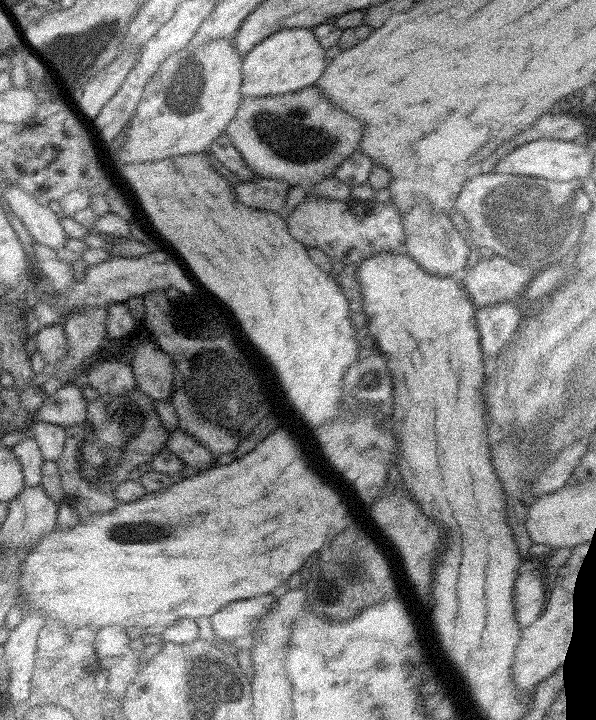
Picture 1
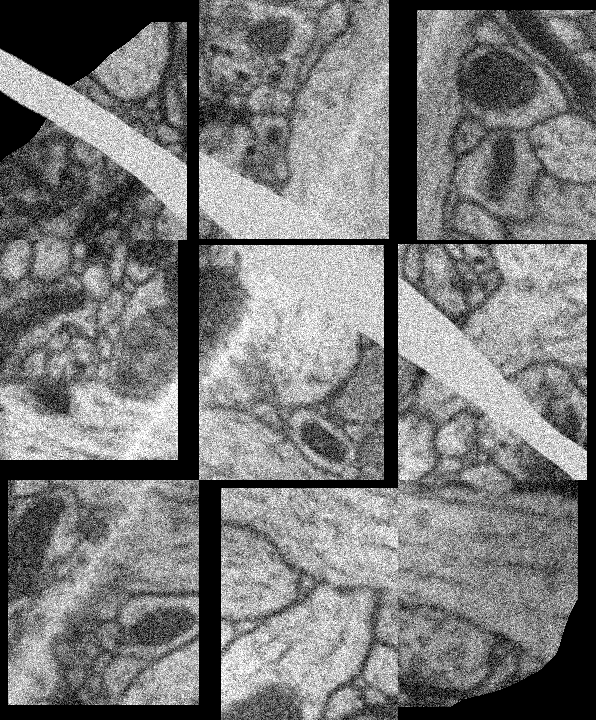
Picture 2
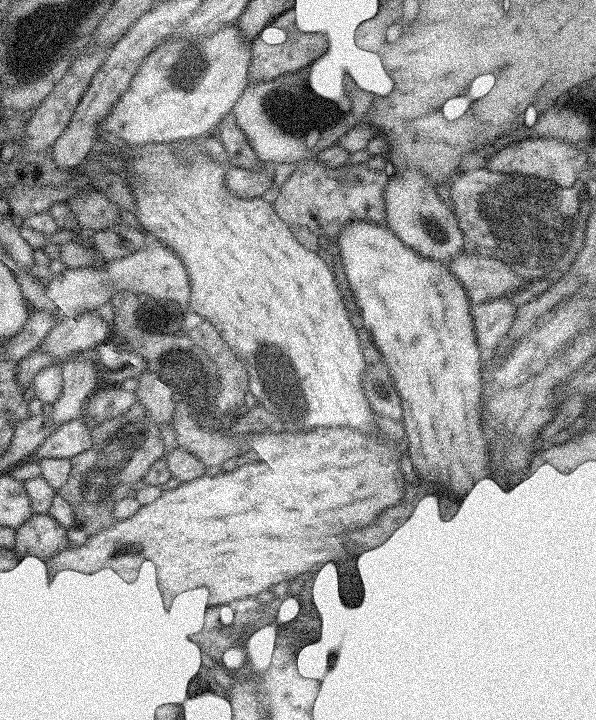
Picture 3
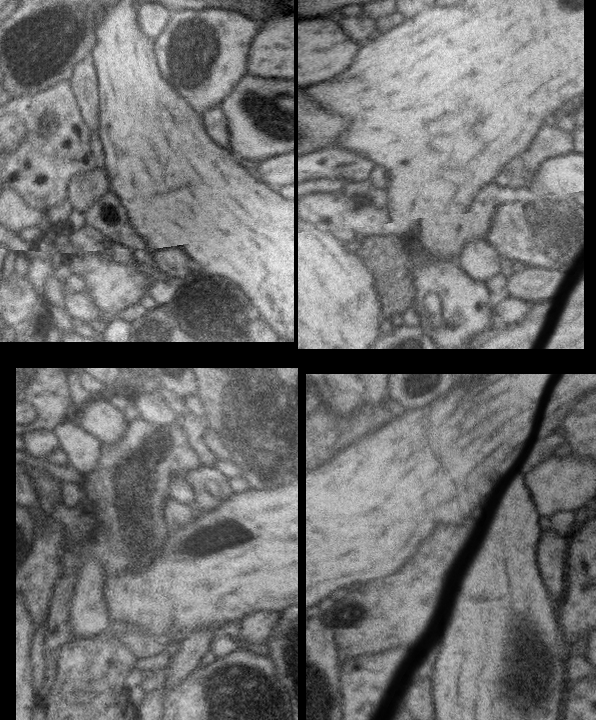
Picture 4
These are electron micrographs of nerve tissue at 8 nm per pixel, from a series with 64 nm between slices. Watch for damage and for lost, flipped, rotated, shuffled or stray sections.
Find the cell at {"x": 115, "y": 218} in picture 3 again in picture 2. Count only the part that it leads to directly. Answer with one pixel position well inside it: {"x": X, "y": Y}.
{"x": 261, "y": 99}

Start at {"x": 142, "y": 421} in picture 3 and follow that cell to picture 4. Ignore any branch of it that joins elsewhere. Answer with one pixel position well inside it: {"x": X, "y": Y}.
{"x": 122, "y": 521}

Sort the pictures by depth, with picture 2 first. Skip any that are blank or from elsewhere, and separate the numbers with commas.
2, 4, 1, 3

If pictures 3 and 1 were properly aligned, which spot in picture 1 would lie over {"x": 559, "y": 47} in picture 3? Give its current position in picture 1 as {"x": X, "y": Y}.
{"x": 553, "y": 55}

